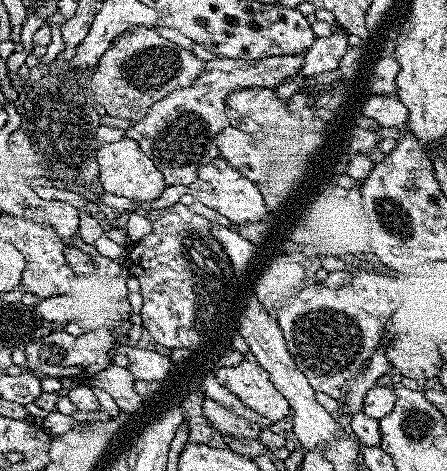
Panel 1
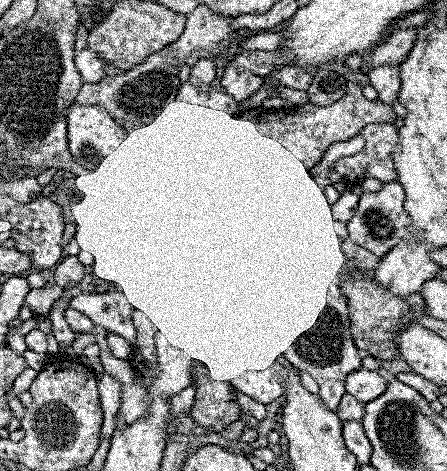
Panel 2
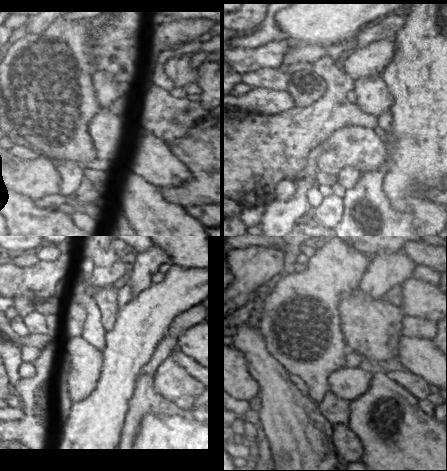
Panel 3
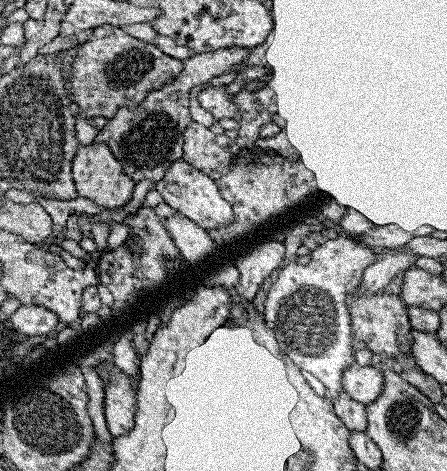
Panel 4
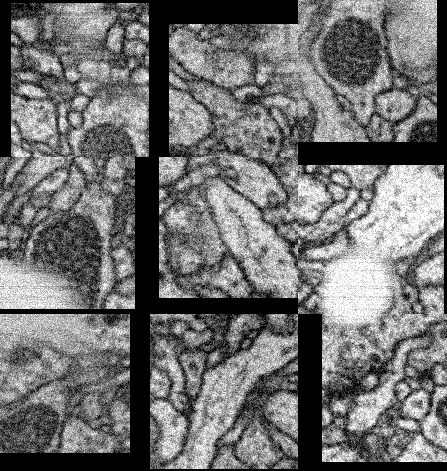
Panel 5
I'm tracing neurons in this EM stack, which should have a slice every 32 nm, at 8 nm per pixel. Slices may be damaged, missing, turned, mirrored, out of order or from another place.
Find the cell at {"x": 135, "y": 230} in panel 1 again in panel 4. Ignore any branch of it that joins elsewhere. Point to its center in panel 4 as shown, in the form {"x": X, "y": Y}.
{"x": 119, "y": 233}

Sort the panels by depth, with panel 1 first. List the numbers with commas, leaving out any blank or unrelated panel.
1, 4, 3, 5, 2

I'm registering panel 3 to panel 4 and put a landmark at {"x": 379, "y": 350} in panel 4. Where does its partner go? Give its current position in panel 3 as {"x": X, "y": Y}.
{"x": 371, "y": 354}

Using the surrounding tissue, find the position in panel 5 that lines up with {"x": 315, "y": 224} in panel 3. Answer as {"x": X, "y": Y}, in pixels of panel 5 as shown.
{"x": 401, "y": 417}

